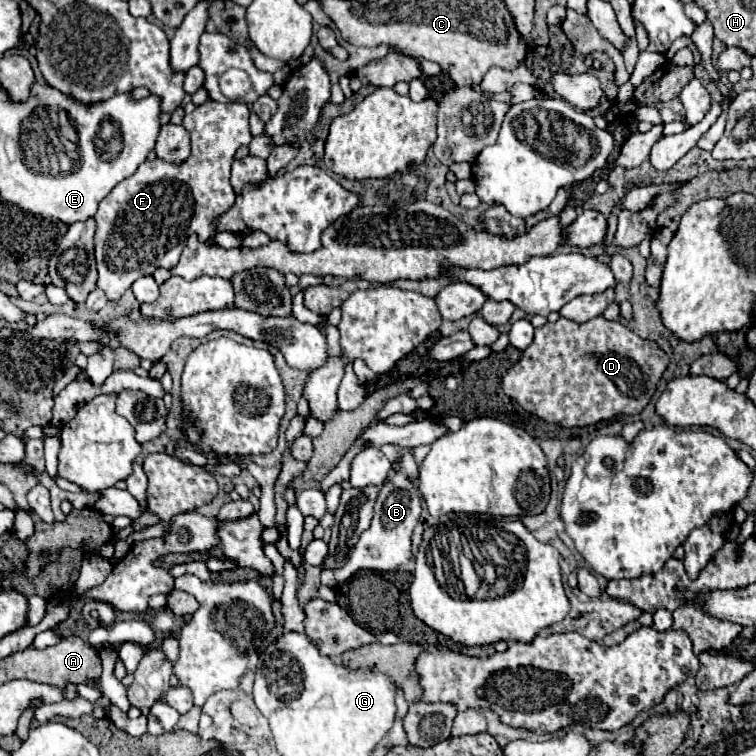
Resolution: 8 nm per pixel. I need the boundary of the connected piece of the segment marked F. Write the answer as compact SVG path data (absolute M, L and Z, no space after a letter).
M206 100L202 106L196 106L194 112L184 116L184 126L190 128L192 152L182 164L170 164L166 160L146 160L136 174L122 180L114 190L100 202L96 220L96 264L98 264L98 288L102 288L108 300L118 300L138 278L152 274L158 266L174 268L178 264L184 242L190 234L196 234L198 240L206 242L214 236L212 220L226 212L234 204L234 188L230 184L230 166L234 162L236 150L244 144L250 144L250 110L244 102L220 104Z

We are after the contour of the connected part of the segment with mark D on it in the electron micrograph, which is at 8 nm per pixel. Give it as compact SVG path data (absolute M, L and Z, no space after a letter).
M598 316L598 318L594 318L594 320L588 320L588 322L584 322L584 324L578 324L578 322L572 322L572 320L568 320L568 318L560 318L558 322L546 322L542 328L536 328L536 332L534 332L534 340L532 340L532 344L522 352L522 358L506 372L506 376L502 378L502 388L504 388L504 392L512 398L512 400L516 400L526 412L530 412L530 414L534 414L534 416L538 416L538 418L542 418L542 420L546 420L546 422L556 422L556 424L562 424L562 426L568 426L568 428L572 428L572 426L590 426L590 424L598 424L598 422L604 422L604 420L612 420L612 418L616 418L616 416L620 416L620 414L628 414L628 416L634 416L634 414L640 414L644 408L646 408L646 404L650 402L650 398L654 396L654 392L656 392L656 386L658 386L658 380L662 378L662 372L666 370L666 364L668 364L668 356L654 344L654 342L650 342L650 340L642 340L638 334L634 334L632 330L628 330L624 324L620 324L620 322L608 322L608 320L604 320L602 316Z

